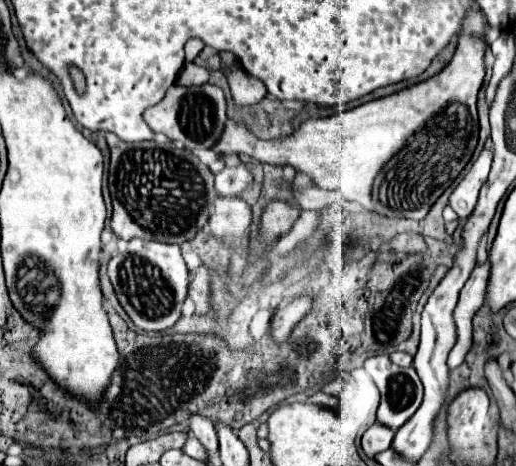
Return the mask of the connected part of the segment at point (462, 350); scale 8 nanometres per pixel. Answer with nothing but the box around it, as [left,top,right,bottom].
[447,263,489,369]

